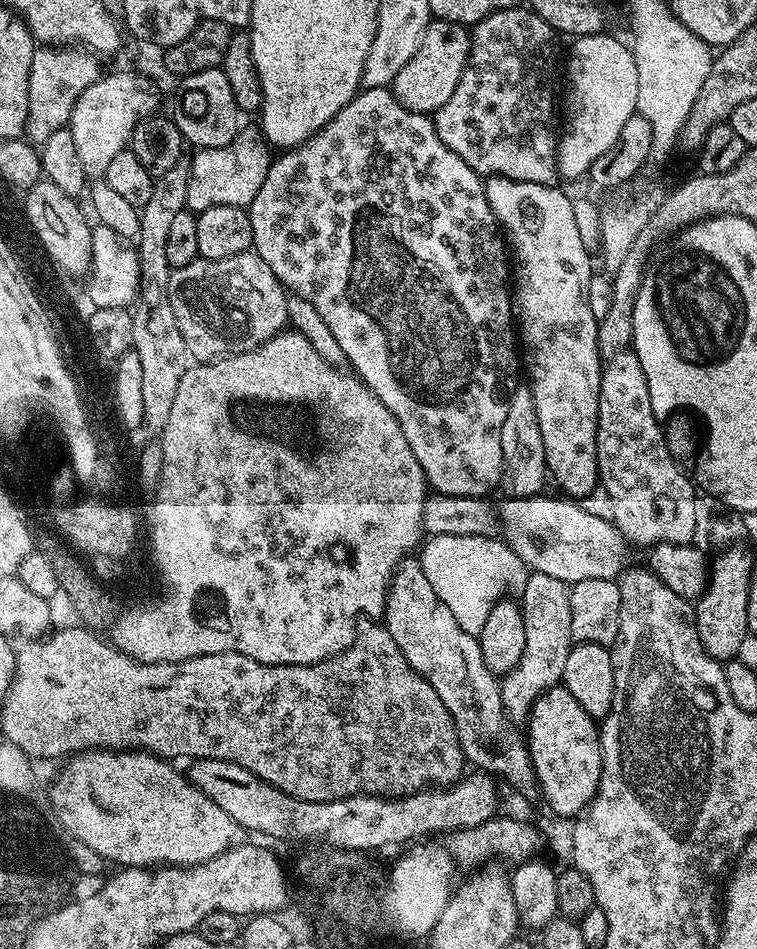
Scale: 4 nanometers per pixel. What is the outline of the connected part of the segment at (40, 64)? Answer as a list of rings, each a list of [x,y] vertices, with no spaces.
[[[40,46],[30,62],[28,79],[28,120],[23,131],[32,142],[43,142],[54,130],[71,121],[80,95],[102,75],[101,57],[83,46]]]

